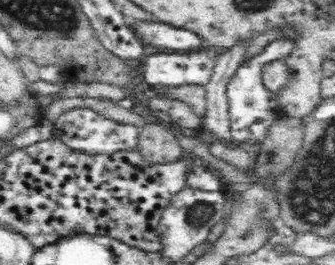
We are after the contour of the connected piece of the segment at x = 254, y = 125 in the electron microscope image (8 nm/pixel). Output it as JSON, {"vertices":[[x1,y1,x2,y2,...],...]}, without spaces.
{"vertices":[[277,39,270,42,268,46,256,53,256,56,247,58,242,62,236,75,228,82,225,88,225,96,229,104,230,111,230,130,233,141,237,144,240,142,257,142,257,147,262,146,266,141,266,132,268,128,280,118,288,114,280,106,278,94,266,88,263,83,263,69,266,64,276,60,286,61,296,50,294,39]]}

